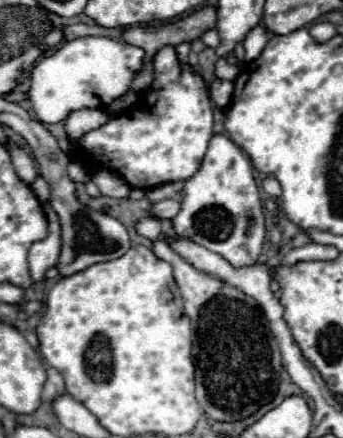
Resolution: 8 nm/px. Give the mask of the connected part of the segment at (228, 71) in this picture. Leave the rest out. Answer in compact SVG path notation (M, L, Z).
M224 58L218 60L218 64L216 64L216 76L222 80L236 80L238 72L240 72L240 66L228 64Z

